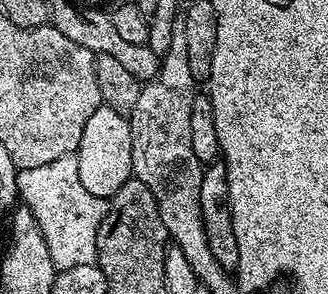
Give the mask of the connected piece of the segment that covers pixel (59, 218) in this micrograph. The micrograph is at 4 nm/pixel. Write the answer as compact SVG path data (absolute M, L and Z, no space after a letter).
M75 156L54 159L54 163L46 163L46 167L19 170L16 192L19 200L34 215L38 231L42 231L42 239L46 239L50 259L57 271L96 264L98 227L108 210L108 201L86 191L78 175Z

